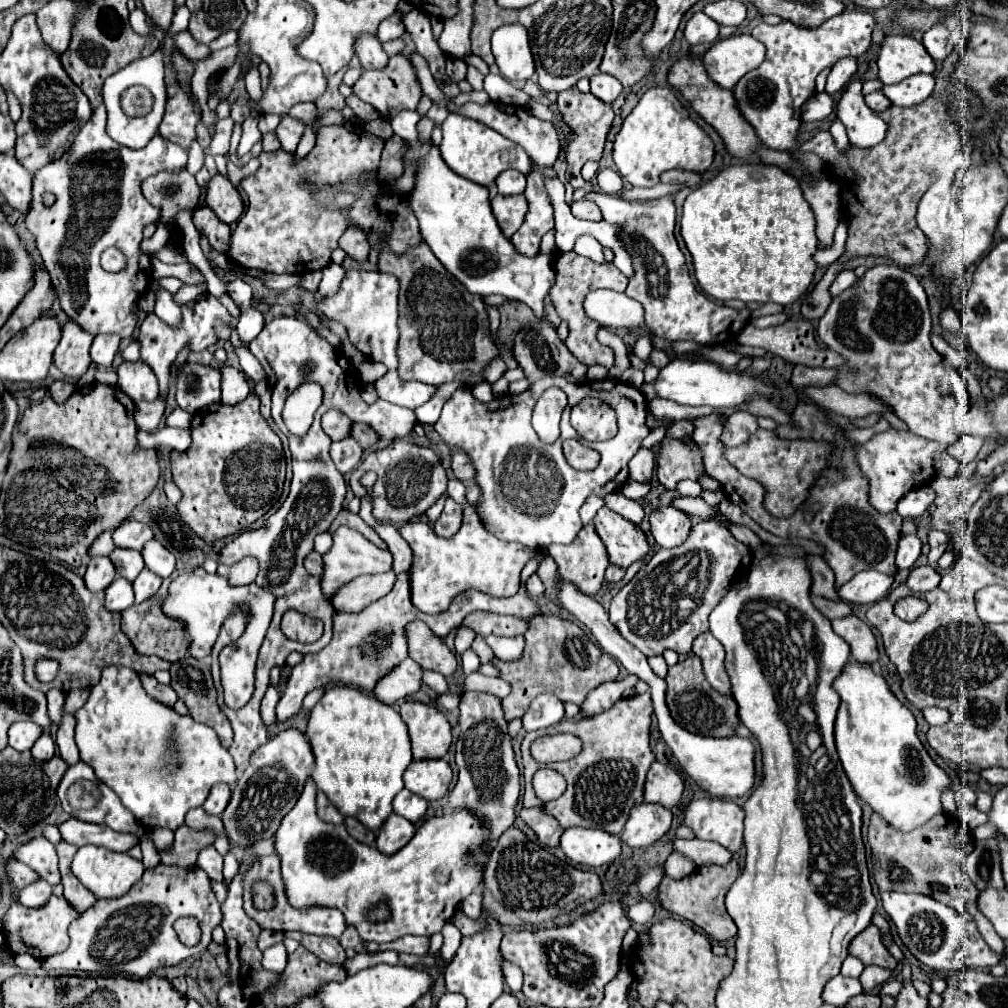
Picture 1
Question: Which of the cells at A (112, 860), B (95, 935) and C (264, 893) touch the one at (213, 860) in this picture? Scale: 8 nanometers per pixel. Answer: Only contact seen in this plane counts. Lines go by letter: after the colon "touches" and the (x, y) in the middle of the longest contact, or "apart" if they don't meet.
A: apart
B: touches (204, 871)
C: apart

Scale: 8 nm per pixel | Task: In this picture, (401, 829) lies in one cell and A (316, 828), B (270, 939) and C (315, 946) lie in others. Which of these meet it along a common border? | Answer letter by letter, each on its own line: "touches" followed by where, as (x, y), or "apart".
A: touches (396, 850)
B: apart
C: apart

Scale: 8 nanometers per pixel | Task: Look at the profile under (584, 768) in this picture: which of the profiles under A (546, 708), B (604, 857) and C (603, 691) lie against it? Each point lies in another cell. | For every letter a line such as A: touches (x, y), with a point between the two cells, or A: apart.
A: touches (546, 726)
B: touches (593, 828)
C: touches (603, 711)

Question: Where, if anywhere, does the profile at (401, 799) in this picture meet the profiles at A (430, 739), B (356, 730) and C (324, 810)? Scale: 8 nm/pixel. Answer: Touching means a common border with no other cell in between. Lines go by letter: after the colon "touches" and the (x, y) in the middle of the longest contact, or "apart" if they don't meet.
A: apart
B: touches (393, 799)
C: apart

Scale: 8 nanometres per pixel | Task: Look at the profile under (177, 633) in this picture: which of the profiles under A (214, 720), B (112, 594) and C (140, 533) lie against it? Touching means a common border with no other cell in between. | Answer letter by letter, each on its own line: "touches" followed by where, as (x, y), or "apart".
A: touches (179, 659)
B: touches (127, 607)
C: apart

